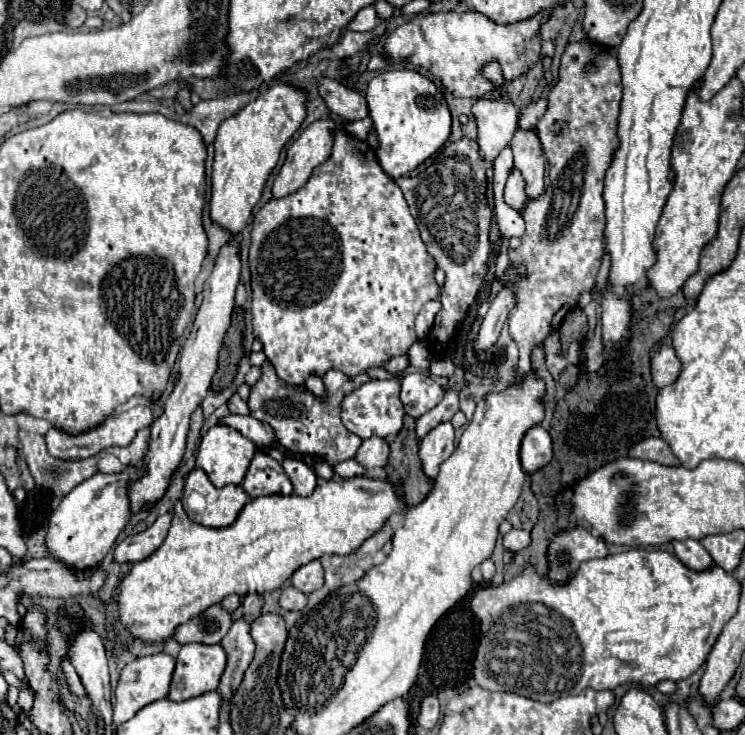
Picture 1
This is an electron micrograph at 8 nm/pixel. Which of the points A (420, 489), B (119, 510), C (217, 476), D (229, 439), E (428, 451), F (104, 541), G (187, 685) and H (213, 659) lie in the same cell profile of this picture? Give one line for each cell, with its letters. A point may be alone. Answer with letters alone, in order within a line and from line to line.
A
B F
C D
E
G H

